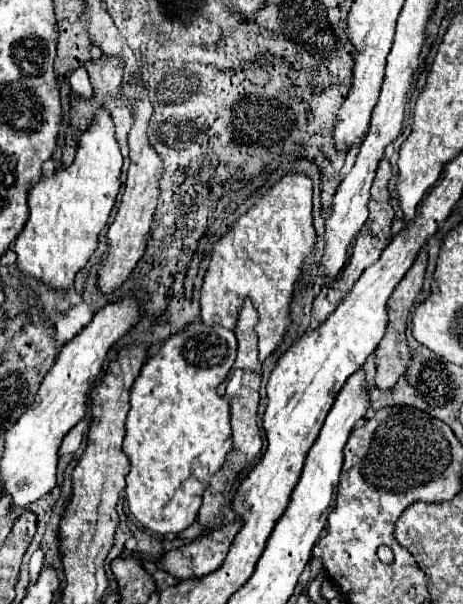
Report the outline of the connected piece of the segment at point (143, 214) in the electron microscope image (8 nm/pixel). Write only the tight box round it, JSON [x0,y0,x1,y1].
[98,86,162,294]

